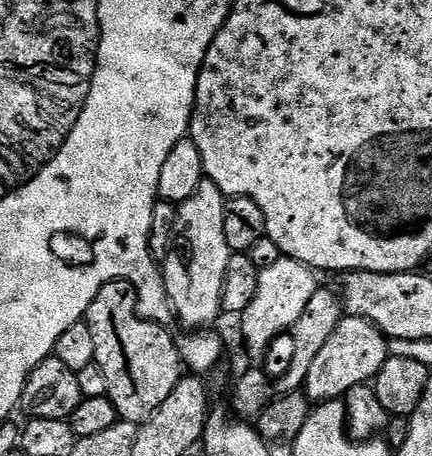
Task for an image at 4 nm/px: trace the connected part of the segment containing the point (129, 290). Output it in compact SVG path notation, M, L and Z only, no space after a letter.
M129 280L108 282L96 294L84 322L92 330L92 343L96 346L94 364L102 371L105 395L110 397L121 419L141 425L172 394L184 375L184 365L179 345L166 333L167 329L153 319L138 317L138 300L139 289Z

